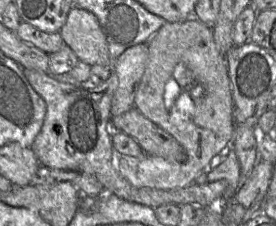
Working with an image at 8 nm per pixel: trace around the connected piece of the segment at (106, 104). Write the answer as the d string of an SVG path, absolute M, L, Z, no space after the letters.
M24 69L24 75L35 92L45 101L46 114L40 132L35 137L31 149L37 157L40 165L53 169L80 171L94 176L104 187L104 191L112 193L129 202L142 204L148 207L157 208L164 204L193 204L204 208L217 207L222 201L229 199L228 183L225 180L207 182L199 185L195 182L184 188L173 190L159 190L155 188L137 188L132 186L118 171L113 167L112 162L112 131L110 128L110 108L112 98L118 86L118 79L114 72L100 85L72 85L61 82L49 73L42 73L33 69Z

